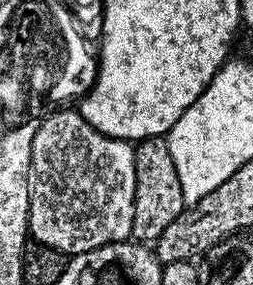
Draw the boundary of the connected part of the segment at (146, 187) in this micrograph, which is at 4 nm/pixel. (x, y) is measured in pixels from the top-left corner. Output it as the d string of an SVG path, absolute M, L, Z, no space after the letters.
M164 137L146 138L135 146L135 204L133 205L132 237L138 238L141 244L153 244L159 236L163 236L163 228L171 224L181 211L186 209L183 200L183 188L179 188L179 172L175 172L175 160L171 160L169 143Z

